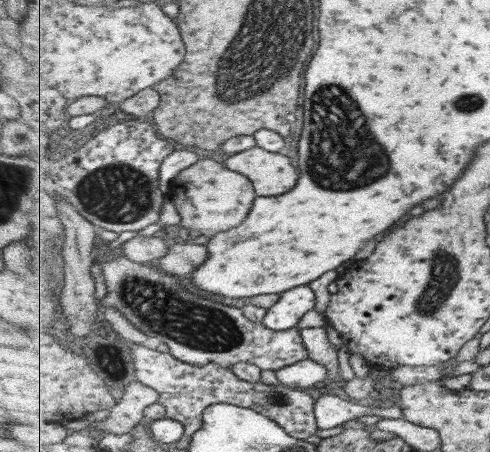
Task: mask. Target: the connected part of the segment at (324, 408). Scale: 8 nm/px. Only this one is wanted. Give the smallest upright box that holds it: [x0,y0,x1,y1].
[313,393,403,430]

